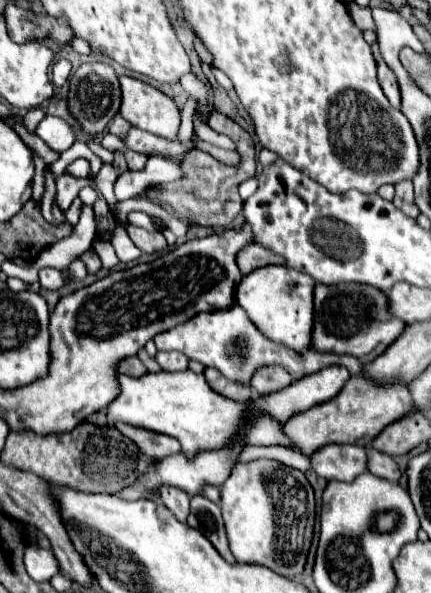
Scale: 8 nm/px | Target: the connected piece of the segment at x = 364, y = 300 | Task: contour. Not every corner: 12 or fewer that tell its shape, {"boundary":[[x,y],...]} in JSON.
{"boundary":[[316,285],[312,349],[376,359],[406,327],[382,291]]}

